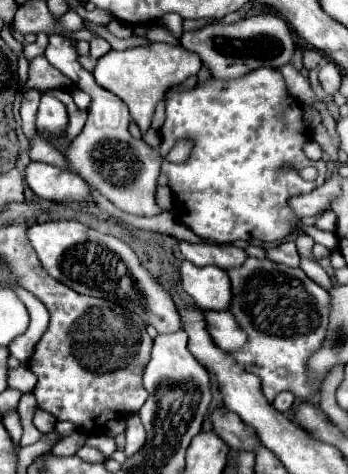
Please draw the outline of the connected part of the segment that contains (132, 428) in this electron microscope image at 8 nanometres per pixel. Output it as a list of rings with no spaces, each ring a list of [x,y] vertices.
[[[130,414],[126,418],[126,456],[136,454],[146,444],[146,430],[142,428],[142,422],[138,420],[138,414]]]

